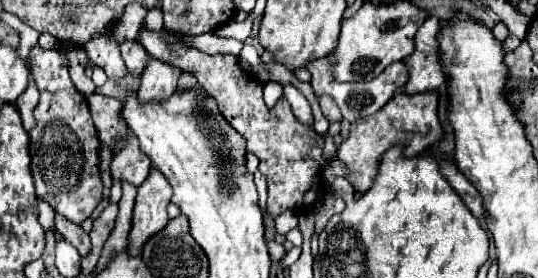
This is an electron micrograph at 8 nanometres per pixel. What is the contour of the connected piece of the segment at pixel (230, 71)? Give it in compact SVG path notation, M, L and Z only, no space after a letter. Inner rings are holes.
M141 27L141 31L139 31L139 43L147 49L147 53L151 57L171 63L183 71L195 73L199 85L217 99L217 105L219 105L219 111L223 113L223 117L233 125L235 131L239 131L247 139L247 151L251 151L259 157L259 171L267 177L269 211L273 215L279 215L285 209L301 211L303 193L313 183L317 187L321 187L323 141L317 137L313 127L305 127L295 119L295 115L291 113L291 107L285 99L279 99L273 109L267 109L263 103L263 97L261 97L261 85L255 81L253 75L247 75L239 67L235 55L203 53L195 47L185 45L183 43L185 37L187 35L173 35L165 27L161 31ZM313 145L317 145L317 147L313 147Z

